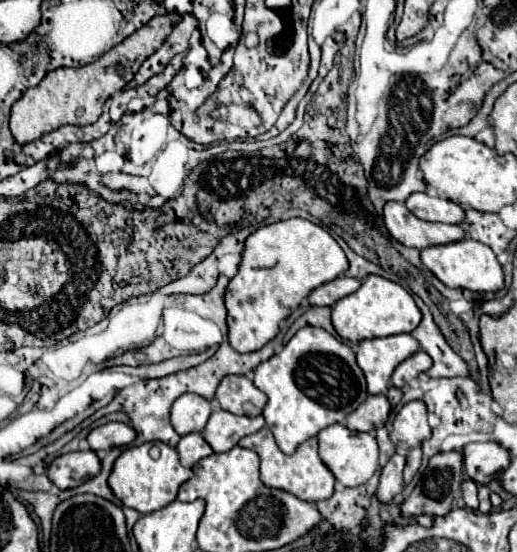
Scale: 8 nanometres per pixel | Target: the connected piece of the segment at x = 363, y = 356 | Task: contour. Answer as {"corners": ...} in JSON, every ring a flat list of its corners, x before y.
{"corners":[[412,334,362,340,356,346,356,358,368,382,368,394,386,394,394,368,416,350,420,350,420,344]]}

